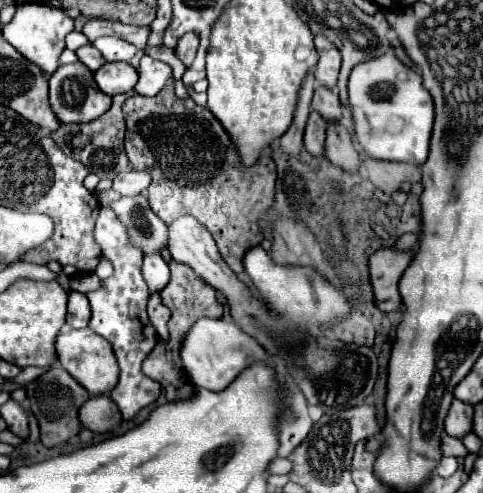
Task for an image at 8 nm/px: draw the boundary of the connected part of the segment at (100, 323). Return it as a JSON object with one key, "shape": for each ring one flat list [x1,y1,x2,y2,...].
{"shape":[[101,208,93,236,103,252,103,258,113,264,113,276,103,280,99,290,87,292,91,310,93,310,89,328,93,332,101,334,103,338,107,338,113,346,113,352,119,362,119,382,111,390,111,398,113,398,113,402,117,402,123,418,131,420,141,408,153,404,161,394,161,384,147,378,141,372,143,360,155,348,155,344,159,340,159,336,147,316,147,302,149,302,151,294,149,294,147,282,141,276,143,252,131,244,127,228,113,214,113,210,107,210,107,208]]}

